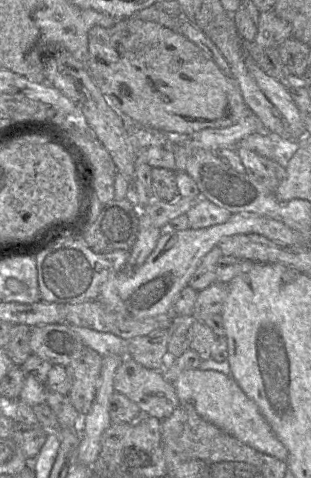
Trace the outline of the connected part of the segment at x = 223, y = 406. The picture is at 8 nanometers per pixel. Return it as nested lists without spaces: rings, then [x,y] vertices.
[[[196,368],[181,372],[172,385],[180,404],[192,405],[204,420],[261,453],[287,460],[287,448],[274,434],[258,406],[247,397],[233,378],[215,370]]]

